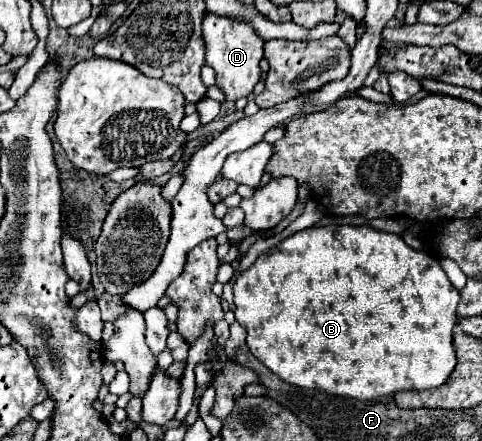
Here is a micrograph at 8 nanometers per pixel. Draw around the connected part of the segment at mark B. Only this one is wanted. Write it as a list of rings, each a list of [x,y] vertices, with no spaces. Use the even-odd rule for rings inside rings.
[[[333,224],[321,228],[305,228],[285,238],[277,246],[277,250],[259,256],[255,264],[237,278],[233,286],[233,294],[235,294],[235,318],[247,330],[249,350],[281,380],[299,388],[325,390],[329,394],[357,398],[357,400],[373,400],[401,390],[439,388],[441,384],[447,382],[449,374],[457,366],[457,358],[453,350],[453,328],[457,324],[457,304],[461,300],[461,292],[449,282],[437,258],[433,258],[427,252],[413,250],[403,242],[401,236],[391,232],[381,232],[371,226],[333,226]]]

